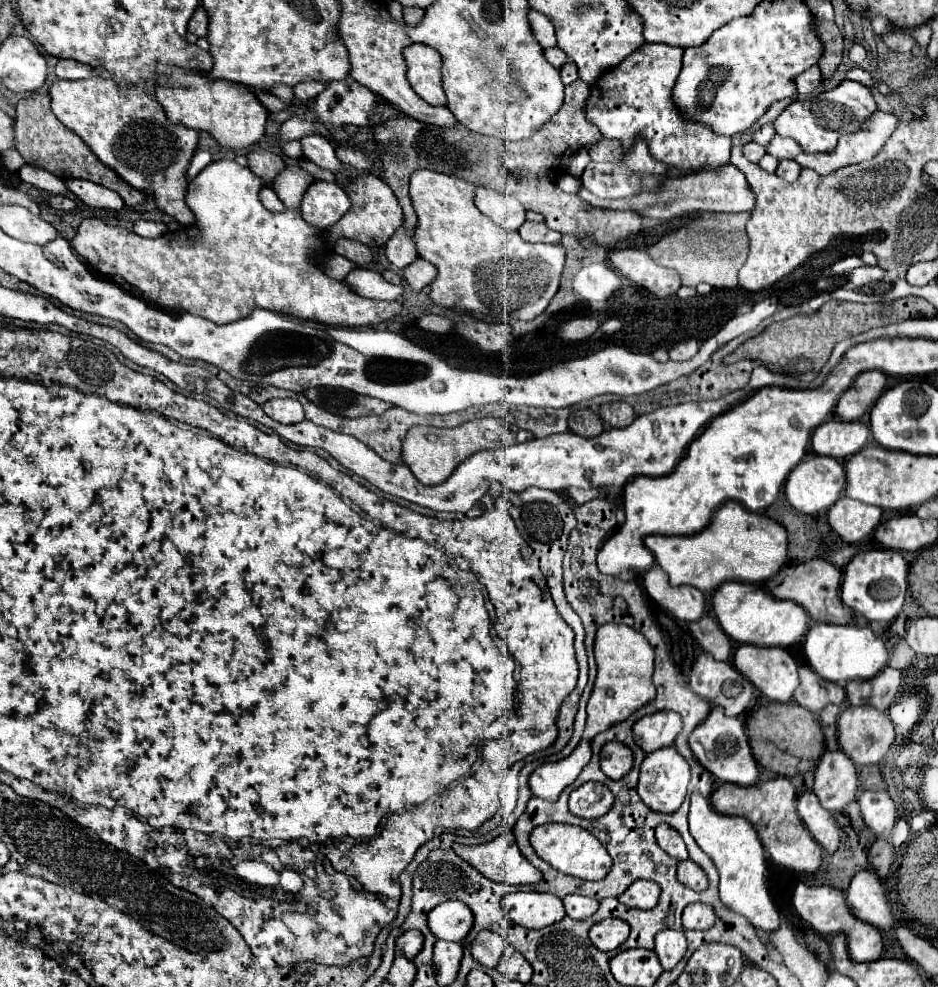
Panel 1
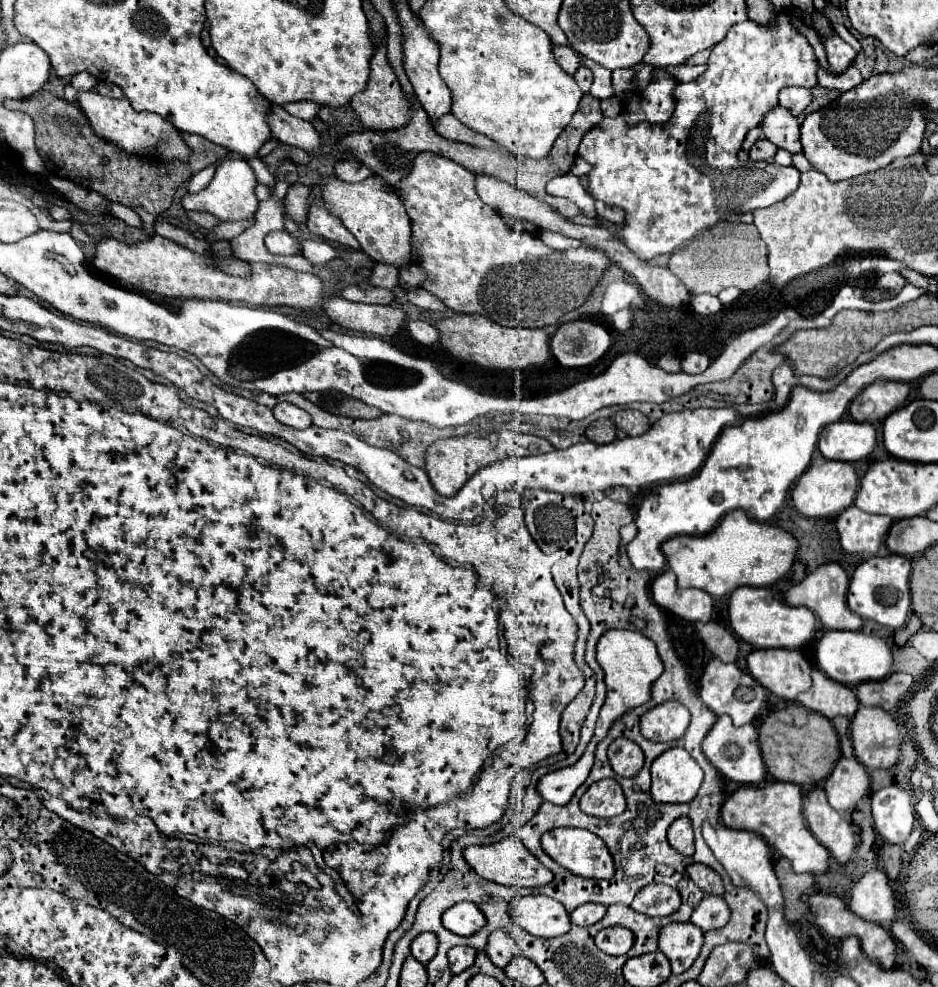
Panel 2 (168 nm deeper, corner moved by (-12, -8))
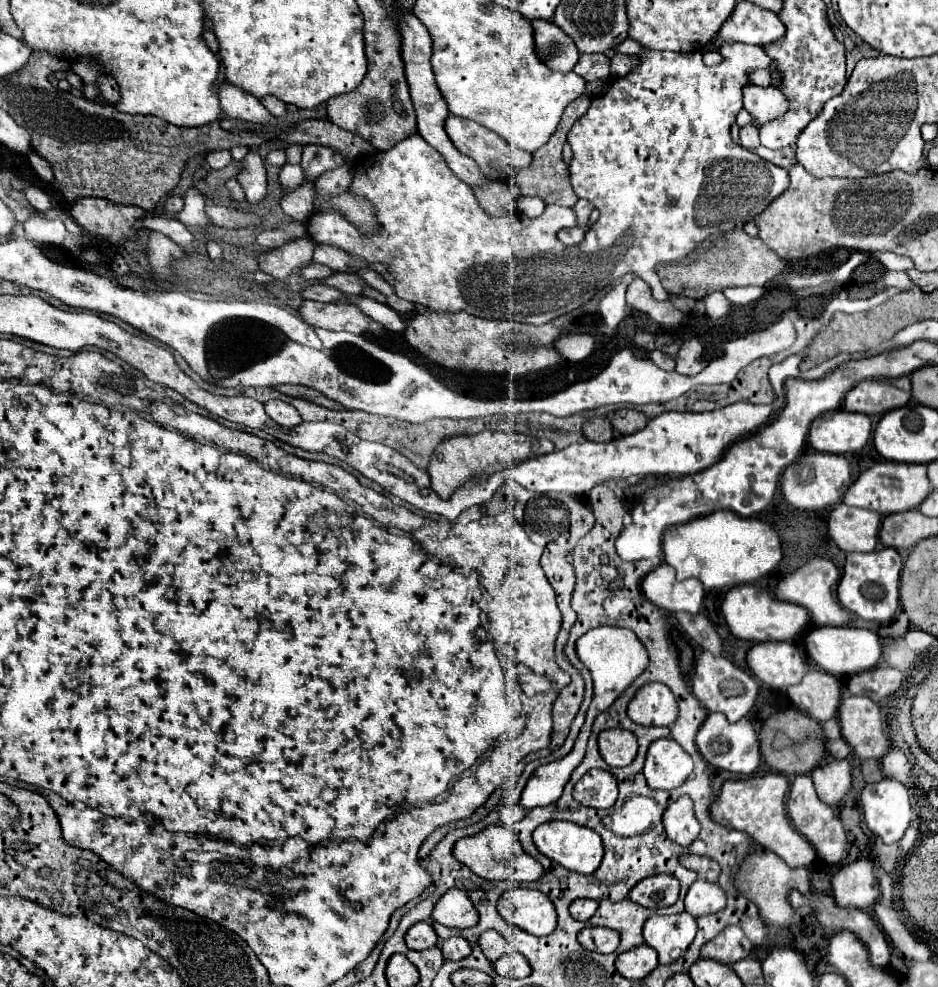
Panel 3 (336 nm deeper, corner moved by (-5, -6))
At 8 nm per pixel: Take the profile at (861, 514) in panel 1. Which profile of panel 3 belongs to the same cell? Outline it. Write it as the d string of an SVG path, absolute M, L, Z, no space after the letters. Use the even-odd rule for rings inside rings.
M836 505L828 519L828 533L842 551L872 551L878 543L880 513Z

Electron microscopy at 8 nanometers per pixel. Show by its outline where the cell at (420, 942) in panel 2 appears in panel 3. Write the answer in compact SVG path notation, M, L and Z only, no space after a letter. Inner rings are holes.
M420 921L416 925L412 925L406 933L406 945L414 951L422 951L422 949L428 949L428 947L434 947L438 943L438 935L436 931L432 929L430 923L426 921Z

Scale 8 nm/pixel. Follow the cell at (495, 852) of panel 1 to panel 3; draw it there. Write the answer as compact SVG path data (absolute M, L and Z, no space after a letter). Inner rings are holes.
M490 825L472 837L462 837L454 845L454 857L470 871L474 871L478 877L490 881L508 879L508 881L530 883L530 881L538 881L544 875L544 867L534 857L524 853L520 839L504 825Z

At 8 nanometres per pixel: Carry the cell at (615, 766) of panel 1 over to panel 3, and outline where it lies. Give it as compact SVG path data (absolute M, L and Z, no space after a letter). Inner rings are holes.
M606 729L598 735L598 749L610 767L626 767L634 761L638 743L634 733L626 729Z

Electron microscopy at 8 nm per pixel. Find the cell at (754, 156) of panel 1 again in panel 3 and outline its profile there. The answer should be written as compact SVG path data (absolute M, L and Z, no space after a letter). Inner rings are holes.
M748 123L746 127L740 129L740 145L746 149L756 149L760 145L758 139L758 127L754 127L752 123Z

